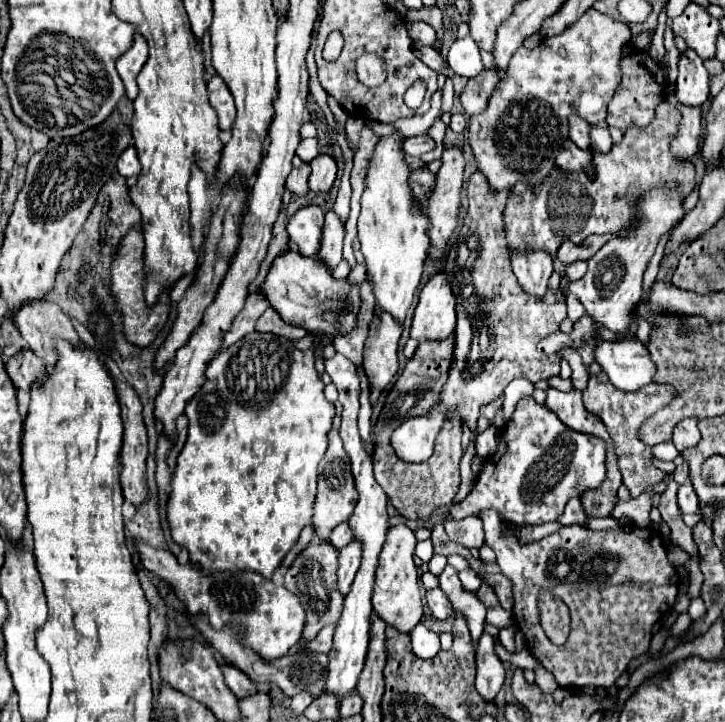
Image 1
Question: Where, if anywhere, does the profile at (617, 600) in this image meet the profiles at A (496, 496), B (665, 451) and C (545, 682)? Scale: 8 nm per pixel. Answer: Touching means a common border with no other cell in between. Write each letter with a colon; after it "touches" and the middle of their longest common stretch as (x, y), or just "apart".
A: touches (492, 508)
B: apart
C: touches (549, 672)

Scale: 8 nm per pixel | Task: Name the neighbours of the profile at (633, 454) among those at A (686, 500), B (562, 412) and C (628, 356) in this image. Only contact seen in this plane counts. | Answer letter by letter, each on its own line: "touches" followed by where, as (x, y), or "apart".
A: apart
B: touches (597, 417)
C: touches (623, 389)

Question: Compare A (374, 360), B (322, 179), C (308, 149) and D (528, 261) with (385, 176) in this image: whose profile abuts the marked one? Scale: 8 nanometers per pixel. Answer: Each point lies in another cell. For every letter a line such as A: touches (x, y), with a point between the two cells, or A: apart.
A: touches (391, 317)
B: apart
C: apart
D: apart

